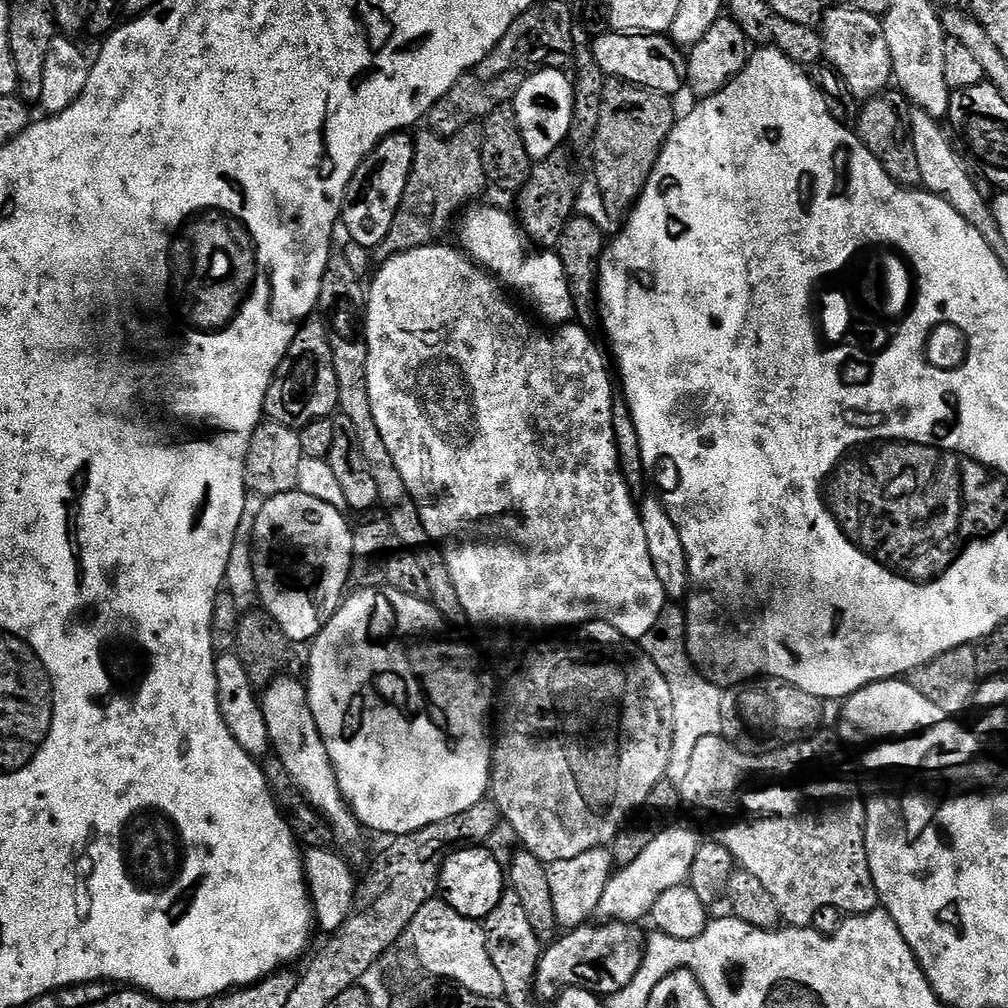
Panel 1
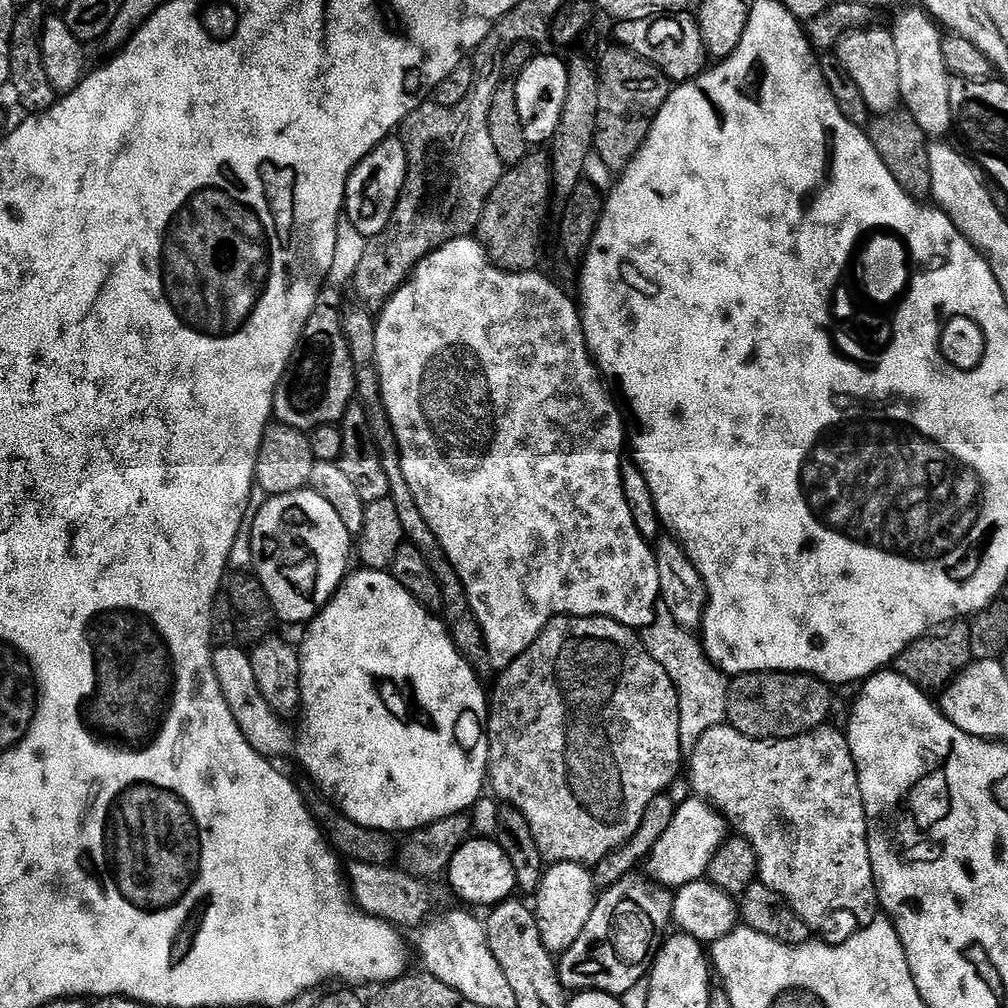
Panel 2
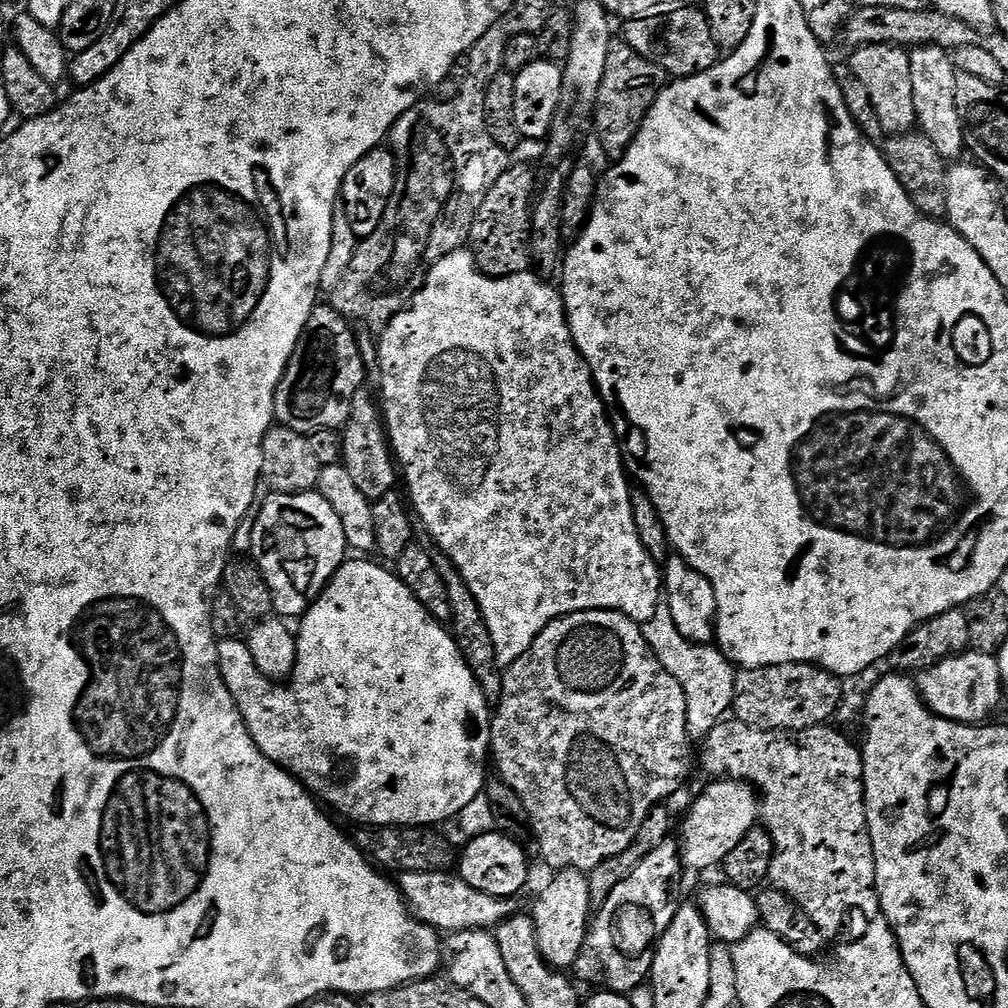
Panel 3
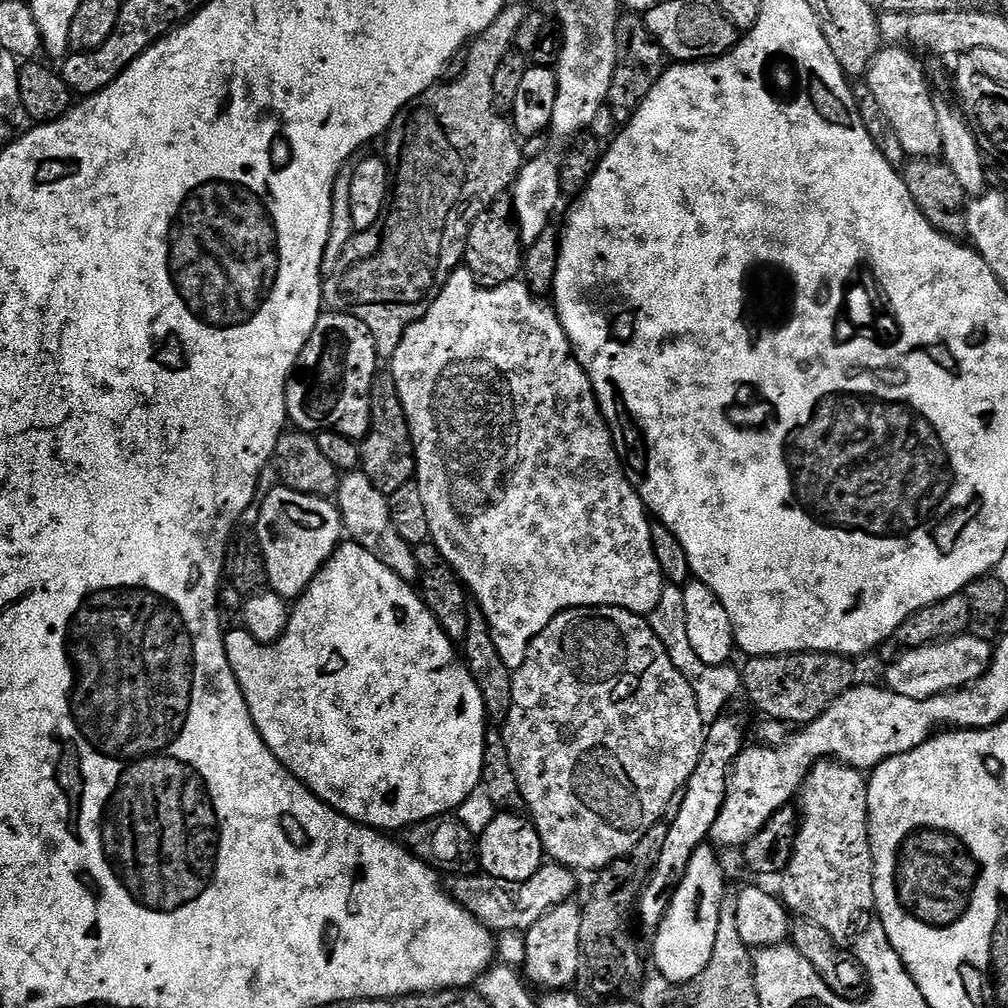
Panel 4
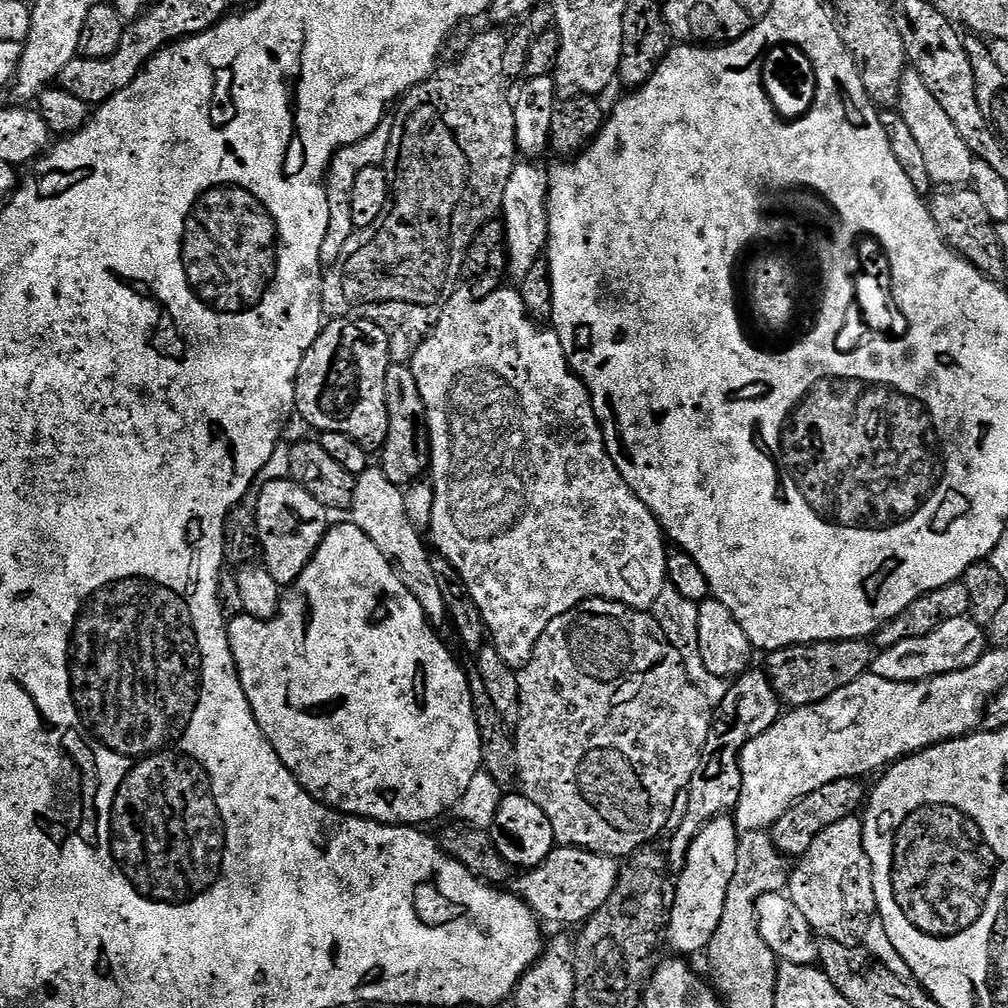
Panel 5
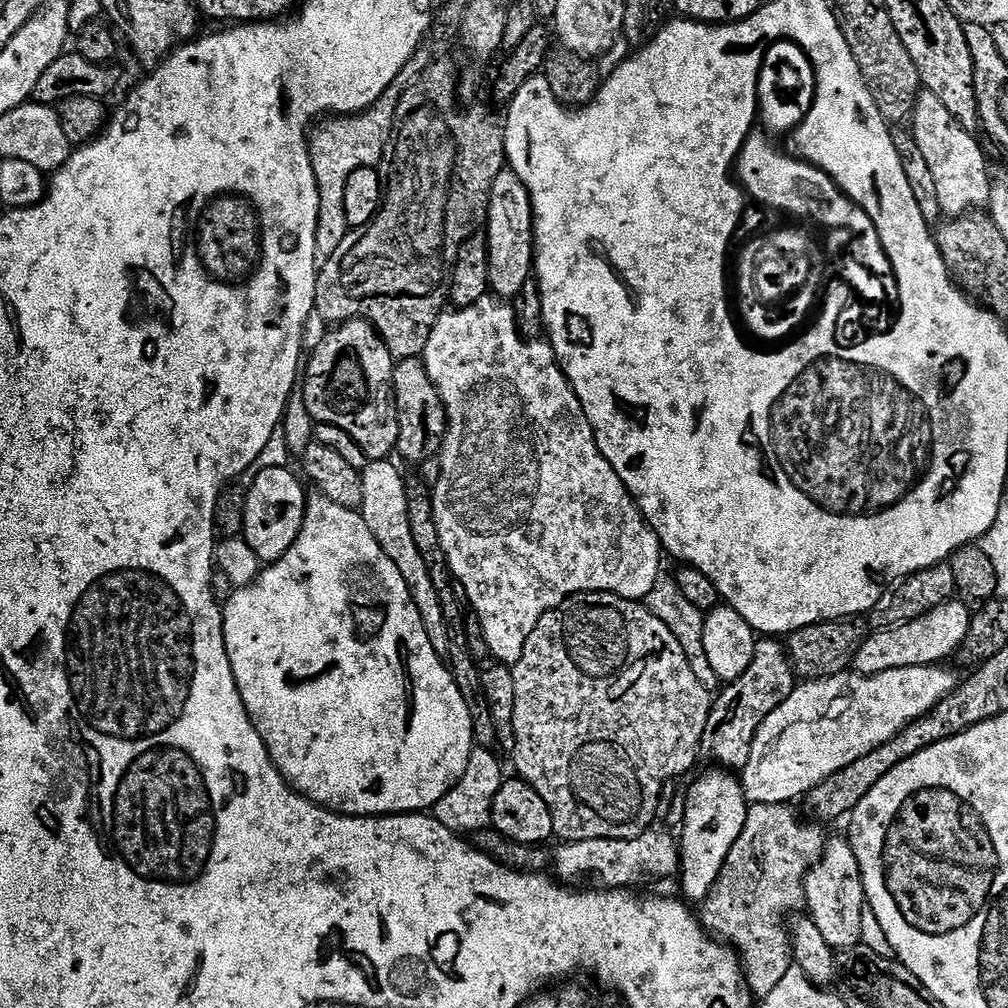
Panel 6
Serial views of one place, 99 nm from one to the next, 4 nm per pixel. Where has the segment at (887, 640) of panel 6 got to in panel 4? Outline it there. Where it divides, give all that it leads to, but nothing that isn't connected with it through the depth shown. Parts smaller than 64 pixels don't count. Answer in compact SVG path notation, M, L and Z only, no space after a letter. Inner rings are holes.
M971 634L951 636L949 640L903 651L888 668L886 687L891 692L902 694L902 698L915 700L926 700L941 696L943 692L967 688L984 676L984 671L992 664L993 651L993 645L989 641Z

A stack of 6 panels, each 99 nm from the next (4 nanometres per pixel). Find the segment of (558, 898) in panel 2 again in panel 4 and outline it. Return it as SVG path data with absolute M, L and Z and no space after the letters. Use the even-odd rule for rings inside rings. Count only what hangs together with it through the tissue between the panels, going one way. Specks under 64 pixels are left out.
M576 902L559 904L528 928L524 940L525 977L531 985L540 986L543 991L565 991L573 987L579 968L579 933L581 905Z

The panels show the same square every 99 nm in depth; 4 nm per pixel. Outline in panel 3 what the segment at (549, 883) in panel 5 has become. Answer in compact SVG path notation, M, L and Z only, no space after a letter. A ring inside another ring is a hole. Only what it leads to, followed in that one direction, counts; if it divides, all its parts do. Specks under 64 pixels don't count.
M409 870L399 873L398 887L404 893L405 901L421 924L428 924L441 934L451 934L476 929L492 930L517 911L517 901L502 896L491 896L476 890L455 871L421 872Z

